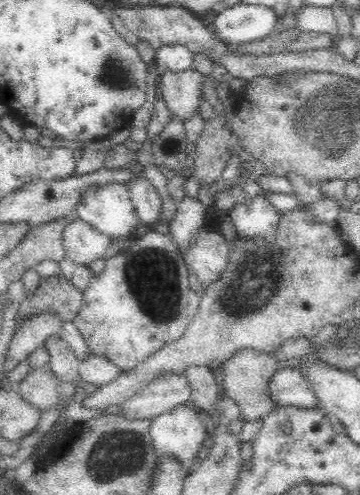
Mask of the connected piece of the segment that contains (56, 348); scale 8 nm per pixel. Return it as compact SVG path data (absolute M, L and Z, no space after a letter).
M59 336L47 337L39 348L45 348L49 354L49 368L61 383L68 381L82 385L79 377L80 362L69 344Z

